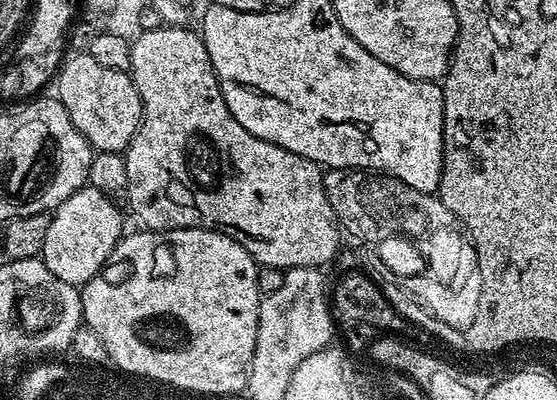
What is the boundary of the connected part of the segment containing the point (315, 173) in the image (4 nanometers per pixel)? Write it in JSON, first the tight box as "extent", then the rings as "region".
{"extent":[123,25,343,269],"region":[[[162,25],[159,29],[151,29],[150,31],[141,31],[138,34],[138,39],[135,38],[131,43],[131,65],[129,71],[133,76],[133,84],[141,98],[141,124],[137,126],[135,137],[125,148],[123,154],[125,156],[125,164],[127,165],[127,189],[124,193],[124,198],[129,199],[129,207],[133,210],[133,215],[138,219],[140,226],[147,231],[174,231],[180,227],[206,227],[208,231],[221,231],[227,237],[231,237],[235,241],[239,241],[239,245],[243,245],[243,249],[247,249],[247,253],[251,253],[251,257],[256,259],[258,264],[263,267],[279,267],[288,269],[290,267],[315,267],[318,269],[324,268],[324,263],[329,263],[337,255],[337,246],[341,243],[341,235],[343,236],[342,228],[337,222],[335,213],[331,209],[331,201],[327,201],[327,193],[325,192],[325,181],[323,178],[322,168],[315,161],[311,161],[307,157],[299,157],[299,153],[291,153],[287,149],[283,149],[279,145],[275,145],[271,141],[263,141],[259,137],[255,137],[251,133],[247,133],[247,129],[243,129],[243,125],[239,125],[239,121],[235,121],[235,117],[231,117],[231,109],[227,109],[227,101],[223,101],[223,93],[219,89],[219,81],[215,69],[211,65],[211,57],[207,57],[207,45],[201,40],[200,34],[196,30],[188,31],[188,26],[170,27]]]}

